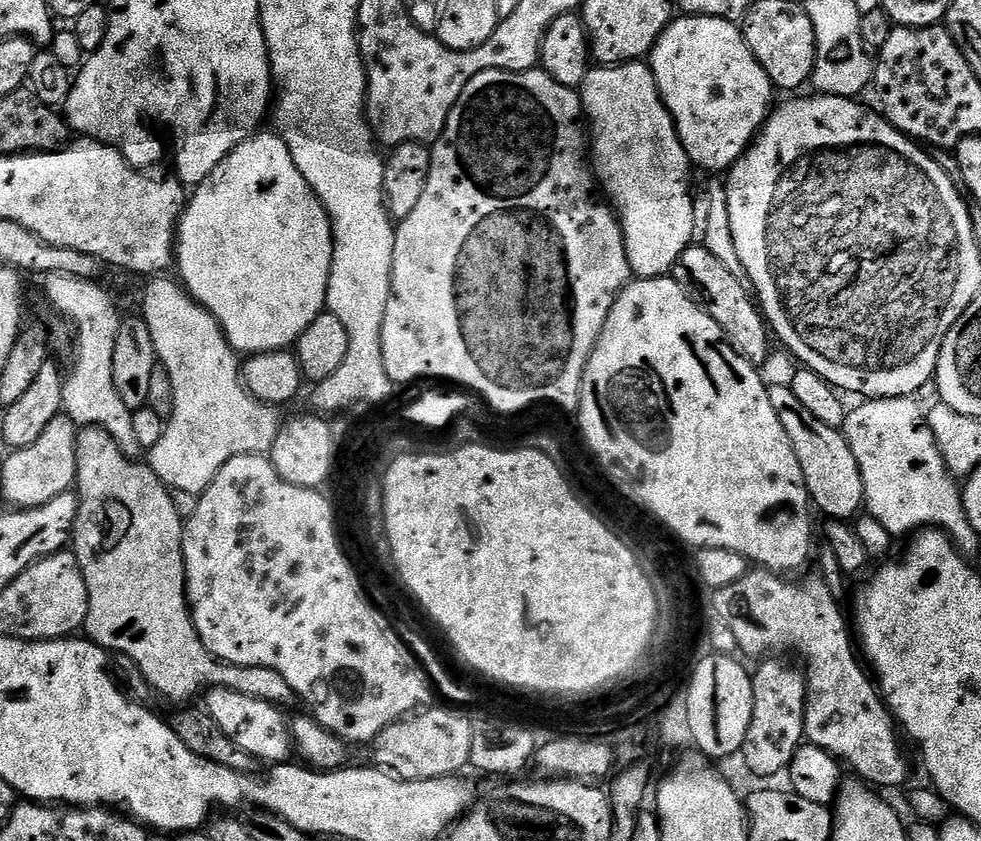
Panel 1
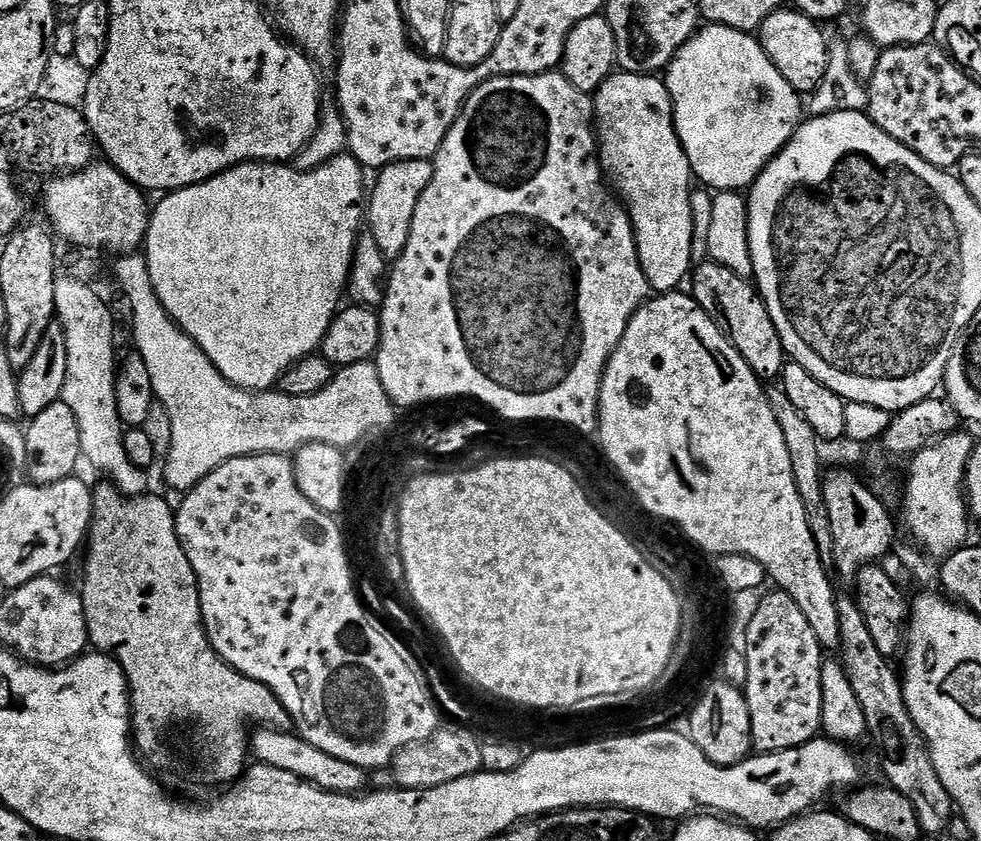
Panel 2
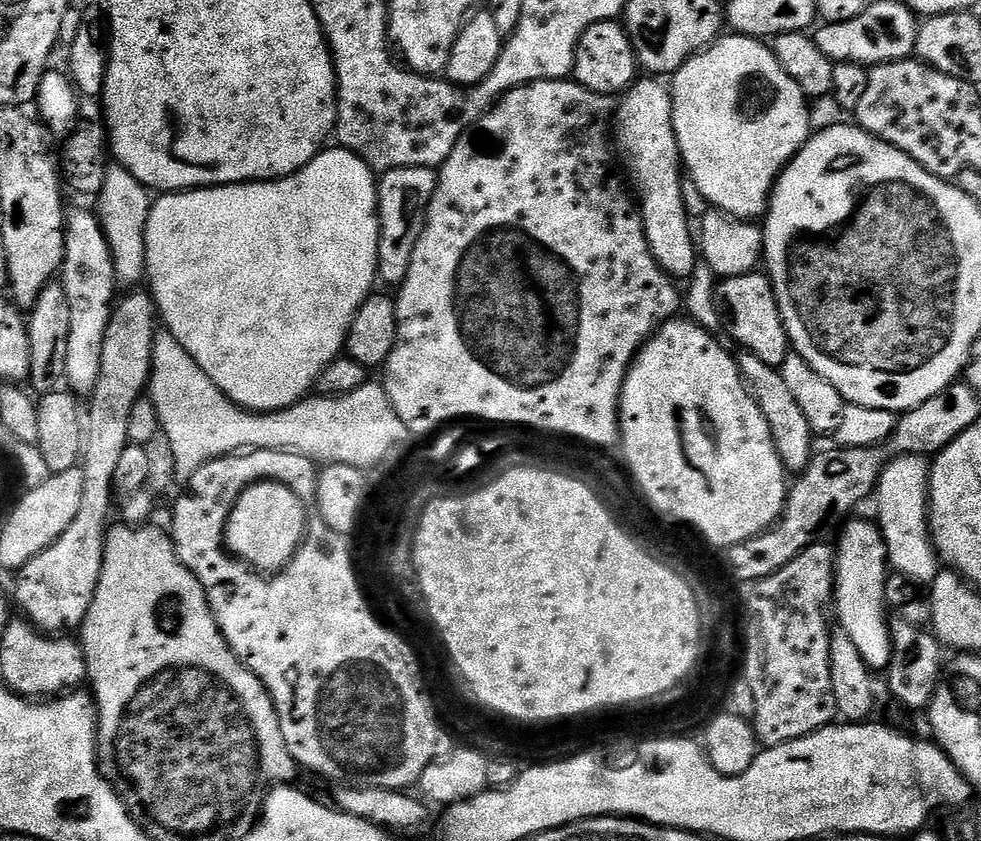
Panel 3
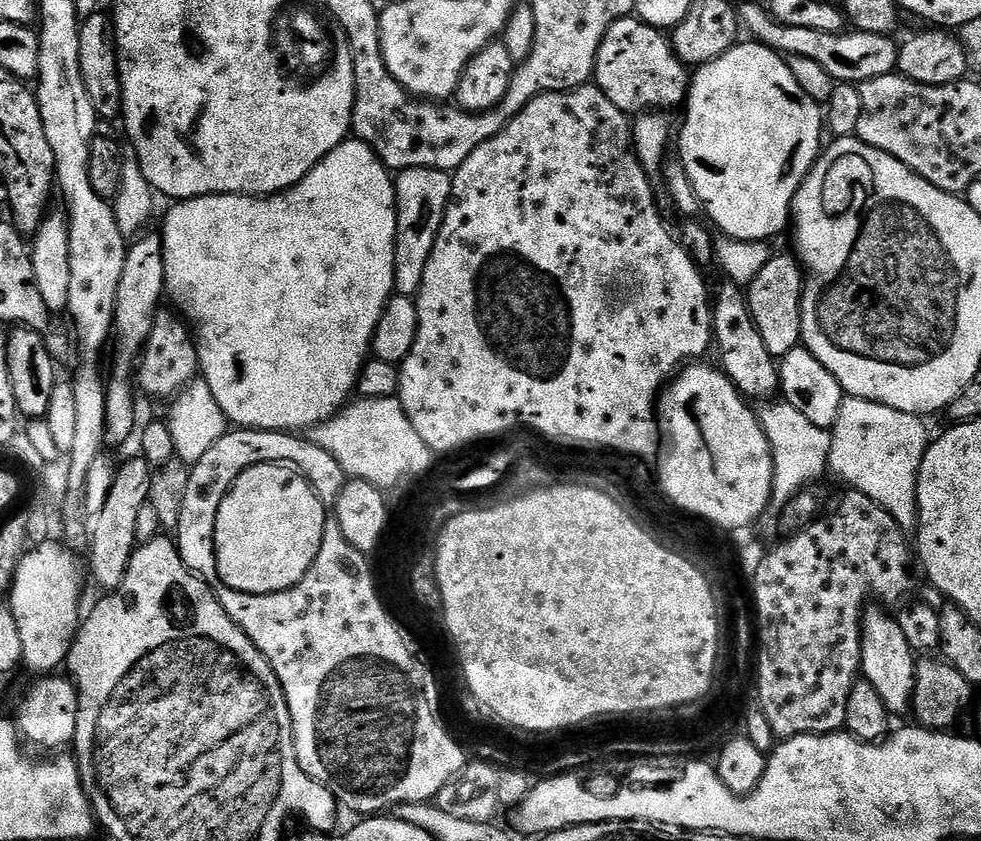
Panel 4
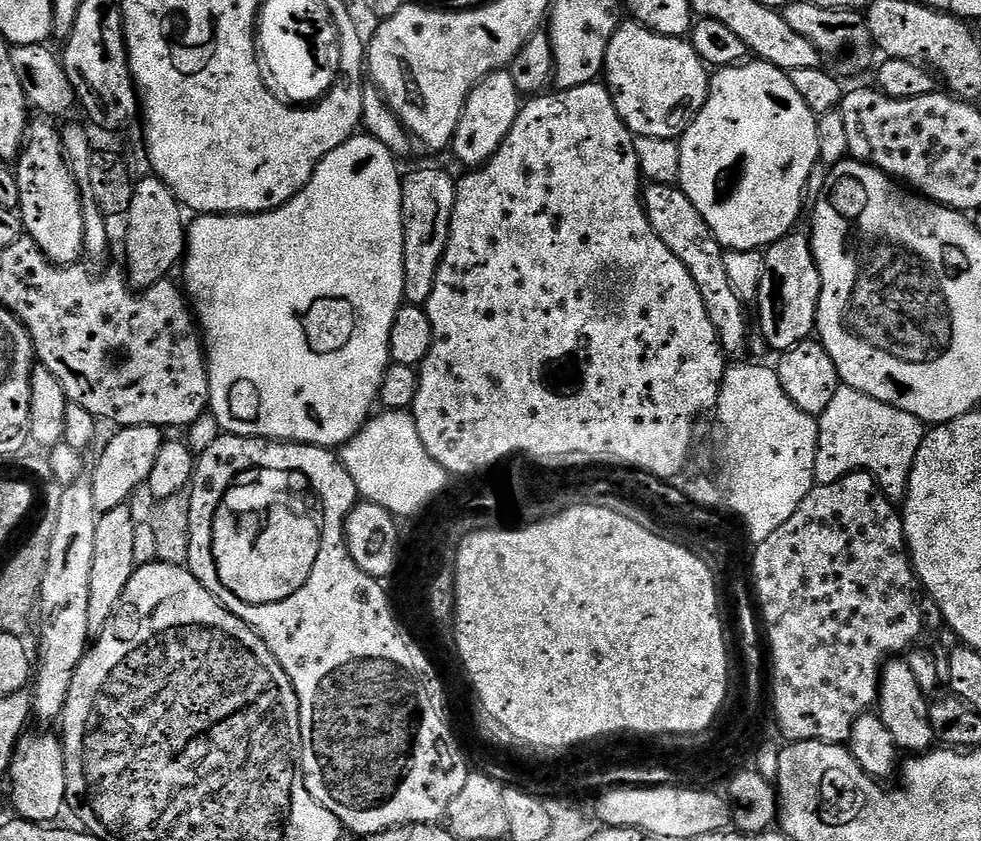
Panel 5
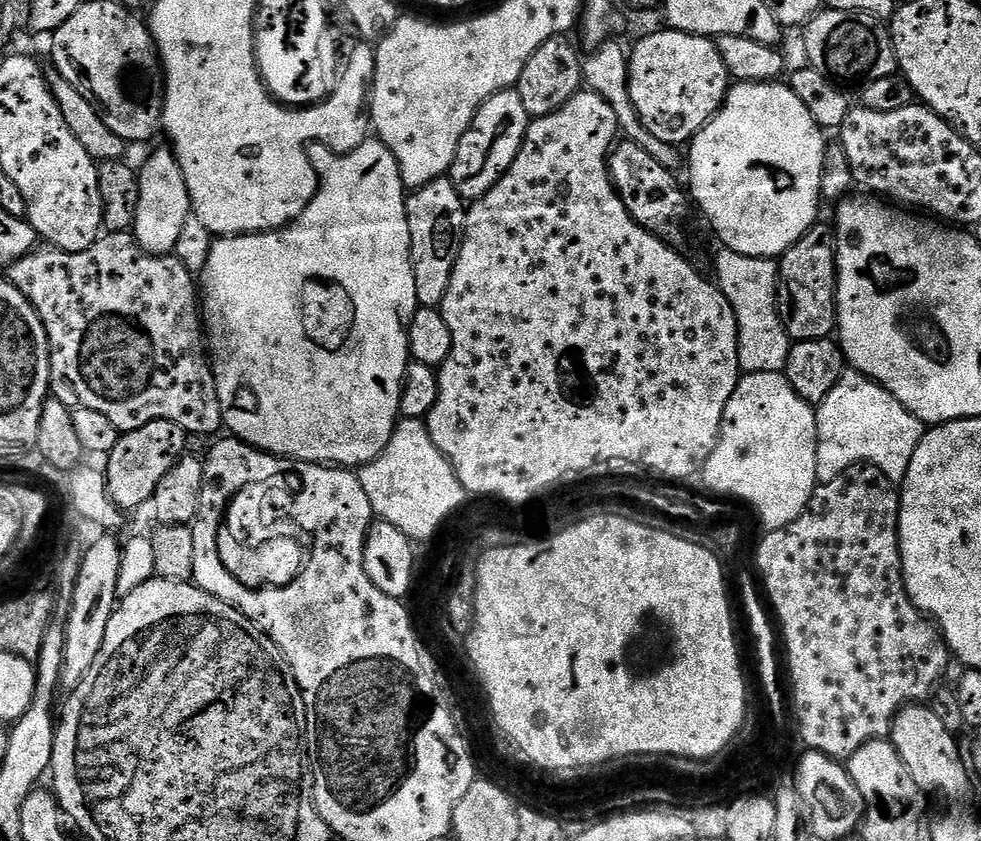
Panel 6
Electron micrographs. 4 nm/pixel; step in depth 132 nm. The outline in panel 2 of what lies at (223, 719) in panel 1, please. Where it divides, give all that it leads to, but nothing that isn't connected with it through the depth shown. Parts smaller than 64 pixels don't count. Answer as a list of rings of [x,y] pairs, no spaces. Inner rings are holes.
[[[271,726],[257,727],[250,736],[250,752],[259,763],[274,766],[274,770],[286,770],[286,774],[294,774],[313,788],[320,788],[324,792],[354,796],[363,793],[369,787],[369,773],[365,769],[354,766],[354,762],[342,762],[342,758],[334,758],[334,754],[326,754],[326,750],[310,746],[310,742],[306,742],[292,730],[281,730]]]

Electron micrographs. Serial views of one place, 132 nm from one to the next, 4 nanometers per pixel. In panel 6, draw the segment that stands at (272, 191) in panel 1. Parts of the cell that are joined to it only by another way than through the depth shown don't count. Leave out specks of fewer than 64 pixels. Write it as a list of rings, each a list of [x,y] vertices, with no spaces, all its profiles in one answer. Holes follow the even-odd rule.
[[[369,138],[351,152],[339,153],[338,158],[332,159],[336,160],[321,162],[318,170],[320,190],[295,222],[277,232],[256,232],[253,236],[217,239],[204,260],[204,273],[199,273],[198,284],[202,289],[202,319],[206,325],[206,344],[210,349],[212,373],[224,415],[223,427],[229,428],[235,439],[245,440],[247,444],[262,448],[273,456],[356,470],[386,450],[401,419],[400,399],[404,375],[410,363],[408,331],[418,305],[414,290],[408,201],[394,154],[386,150],[381,140]]]

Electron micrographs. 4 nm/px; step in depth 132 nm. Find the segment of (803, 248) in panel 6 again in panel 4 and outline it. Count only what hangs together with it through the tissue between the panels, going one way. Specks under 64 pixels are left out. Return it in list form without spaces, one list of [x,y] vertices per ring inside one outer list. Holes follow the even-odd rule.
[[[773,255],[758,278],[747,285],[748,309],[754,318],[754,326],[758,326],[758,334],[762,334],[762,342],[766,342],[766,350],[774,358],[784,356],[801,343],[800,335],[800,295],[804,292],[804,273],[799,259],[795,255]]]

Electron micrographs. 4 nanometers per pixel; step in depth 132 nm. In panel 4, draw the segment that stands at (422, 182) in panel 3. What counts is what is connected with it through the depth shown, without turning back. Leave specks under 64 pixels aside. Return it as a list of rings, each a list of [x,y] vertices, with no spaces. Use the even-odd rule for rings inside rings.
[[[406,168],[395,177],[396,245],[394,246],[394,292],[415,297],[422,286],[426,262],[434,250],[442,218],[452,193],[452,176],[437,168]]]

